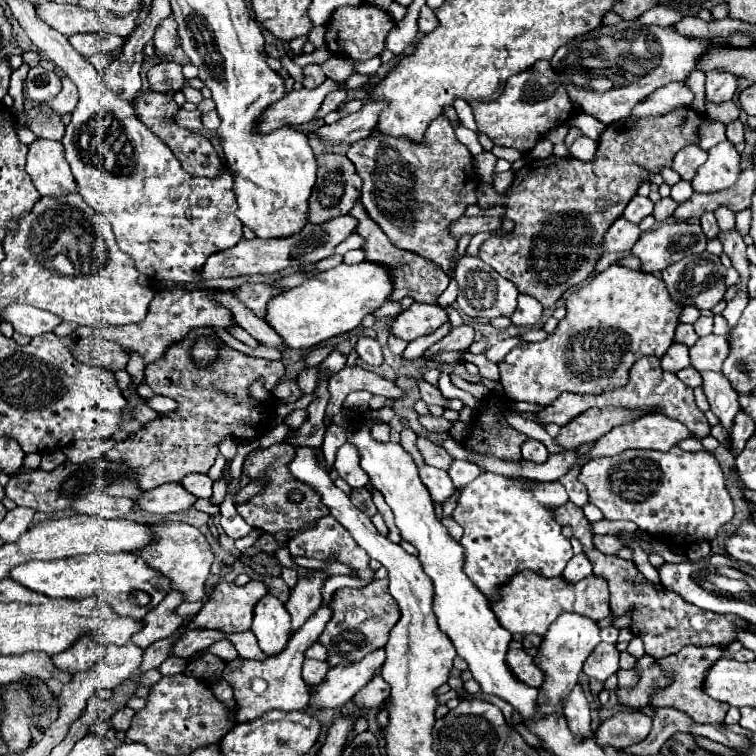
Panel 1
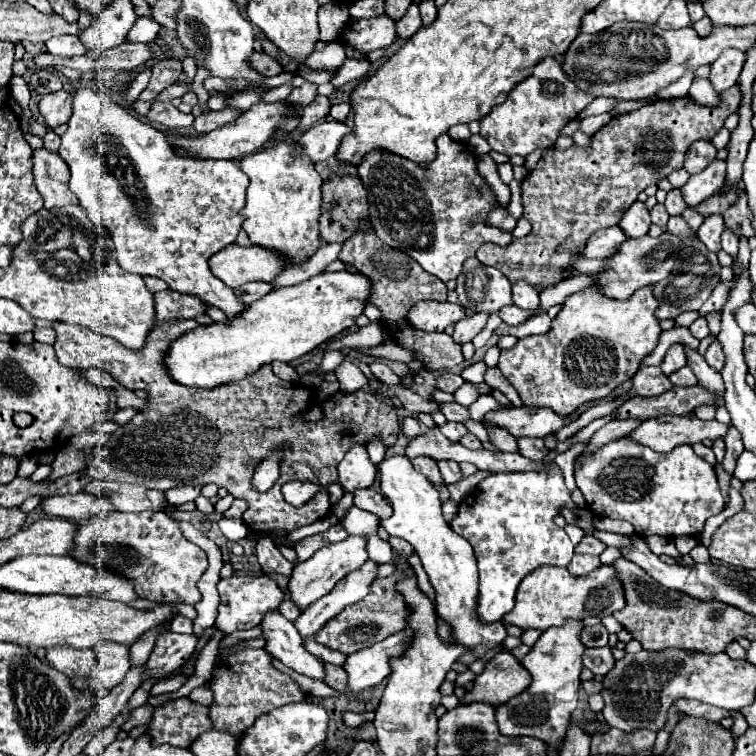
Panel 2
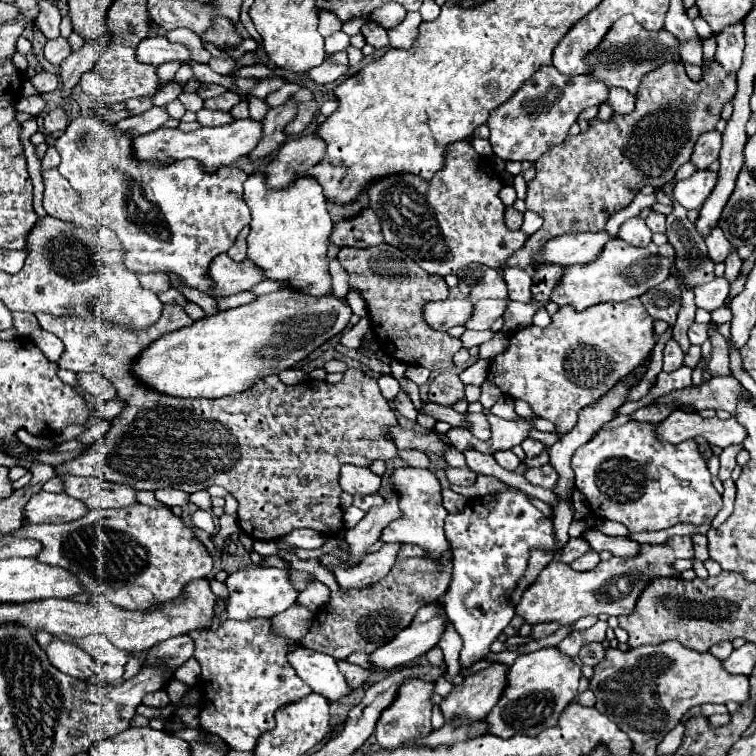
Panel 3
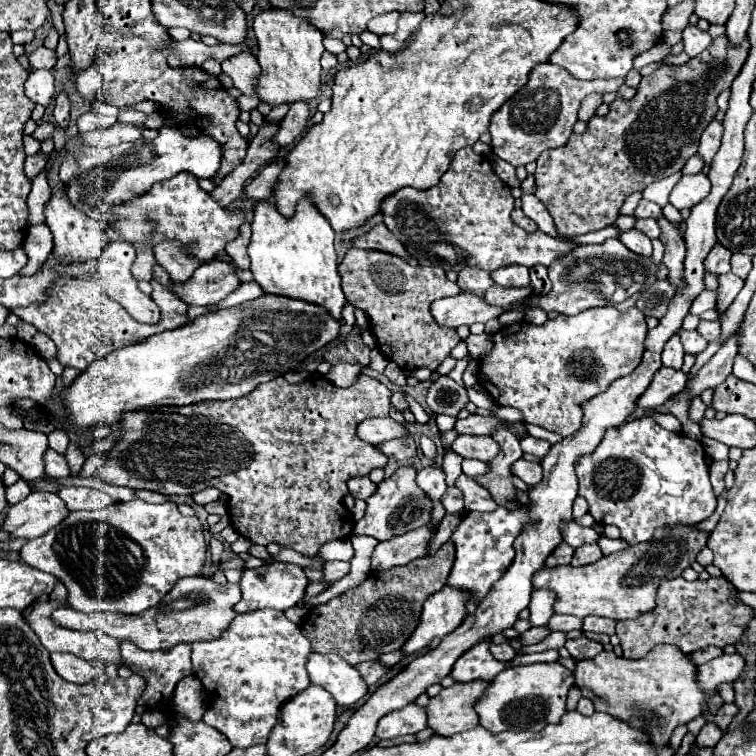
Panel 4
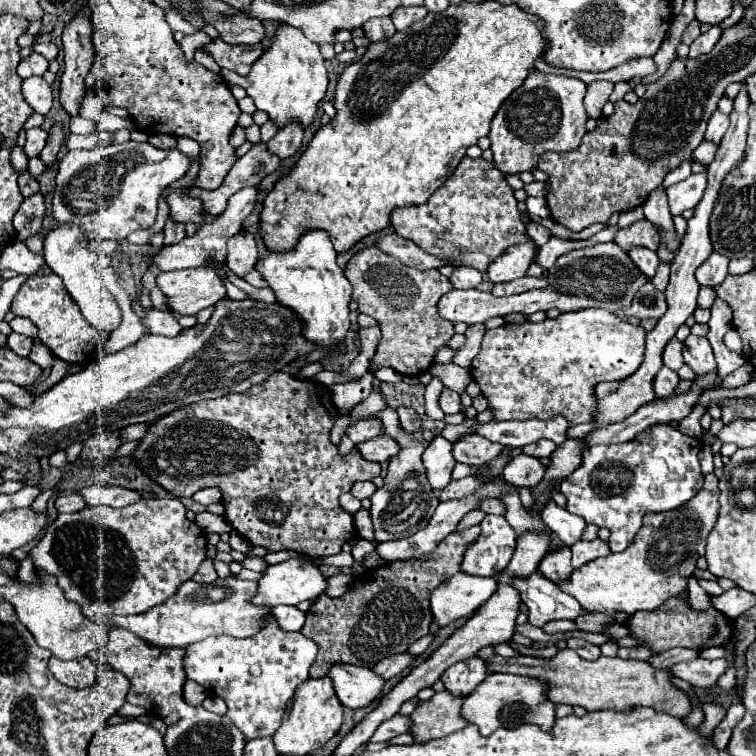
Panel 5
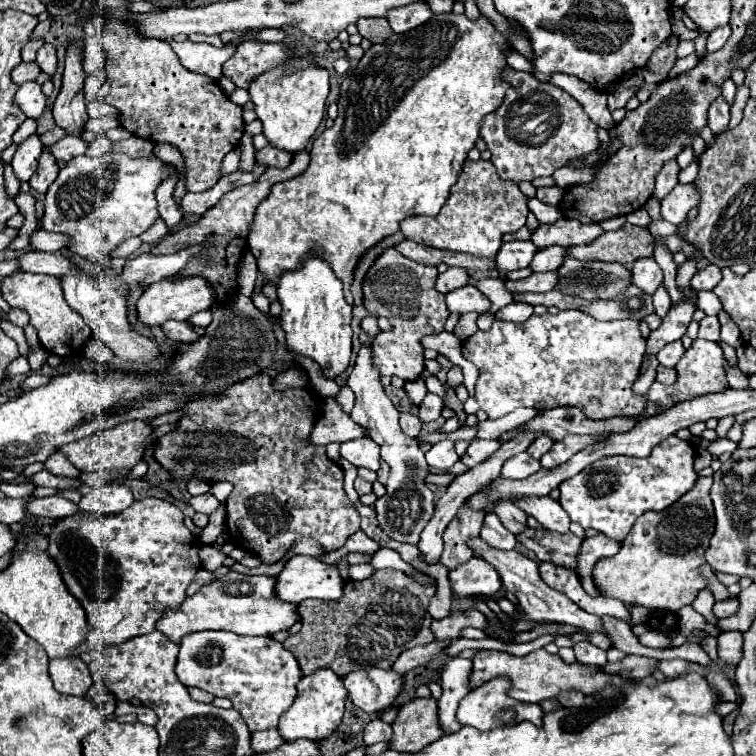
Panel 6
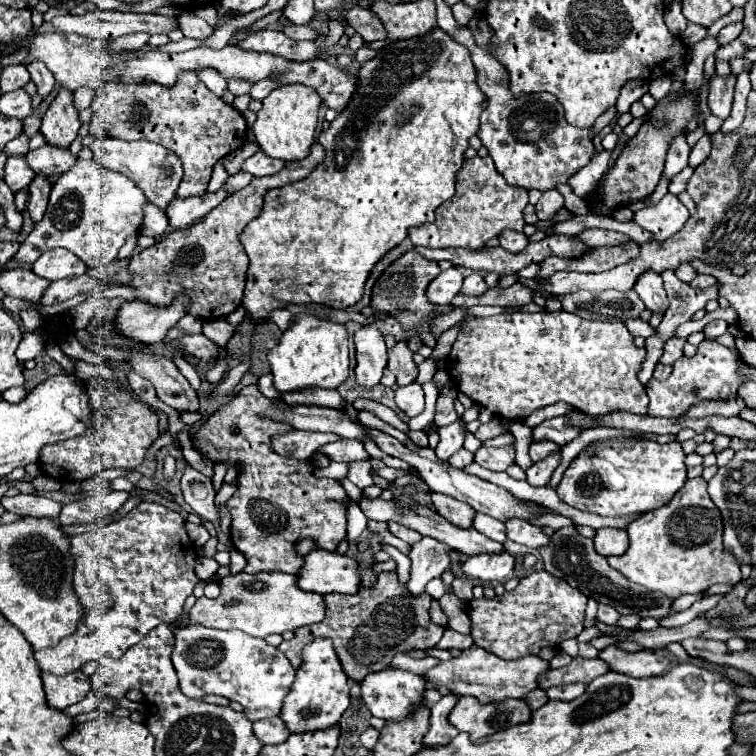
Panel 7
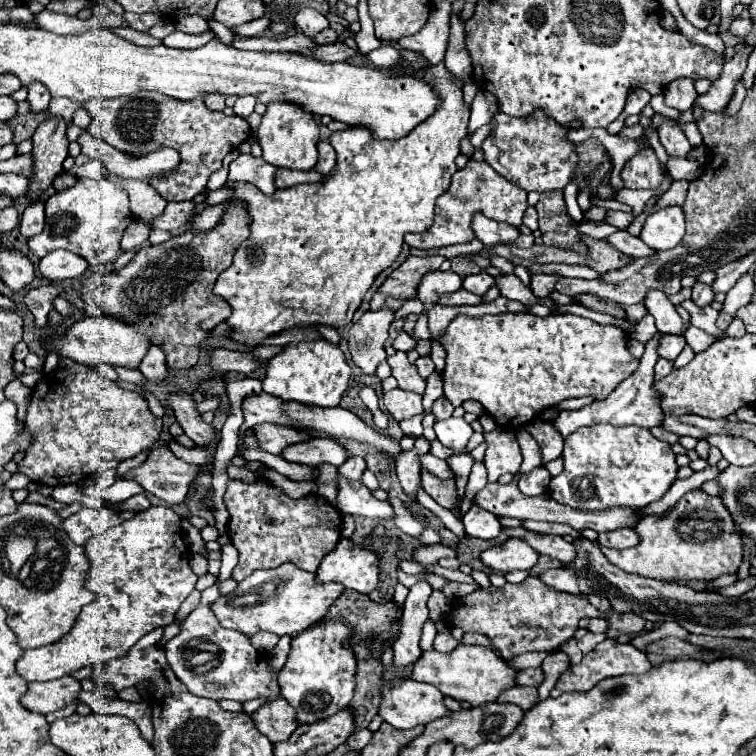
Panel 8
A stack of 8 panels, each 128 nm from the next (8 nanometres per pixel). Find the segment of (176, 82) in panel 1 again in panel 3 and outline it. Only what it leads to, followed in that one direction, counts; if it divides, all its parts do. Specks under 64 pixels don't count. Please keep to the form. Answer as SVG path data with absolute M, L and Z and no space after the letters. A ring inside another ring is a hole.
M164 62L158 66L158 78L160 78L160 84L158 84L158 90L164 88L168 82L174 80L174 74L178 72L182 64L176 64L176 62ZM154 96L132 98L132 100L126 102L126 108L128 108L132 114L142 114L142 112L146 112L148 108L152 108L152 98L154 98Z

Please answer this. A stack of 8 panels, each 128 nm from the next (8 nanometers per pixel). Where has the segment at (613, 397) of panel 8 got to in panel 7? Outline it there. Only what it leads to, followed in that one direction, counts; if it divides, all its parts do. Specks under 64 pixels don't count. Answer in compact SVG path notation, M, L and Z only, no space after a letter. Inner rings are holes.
M662 272L662 278L664 278L664 288L668 292L670 306L664 312L664 318L662 318L660 326L656 328L658 334L652 336L652 338L646 338L644 348L646 348L648 356L646 356L644 364L642 364L642 372L638 374L642 384L646 384L652 378L652 372L654 372L654 366L658 364L664 342L668 338L672 338L676 328L682 322L690 320L694 312L702 310L708 300L718 298L718 286L712 286L712 288L706 288L706 290L694 290L690 284L678 280L674 272ZM558 416L558 418L544 420L536 428L532 428L532 442L546 438L546 440L552 440L552 442L564 446L566 442L574 440L578 434L580 434L578 428L572 428L564 416Z

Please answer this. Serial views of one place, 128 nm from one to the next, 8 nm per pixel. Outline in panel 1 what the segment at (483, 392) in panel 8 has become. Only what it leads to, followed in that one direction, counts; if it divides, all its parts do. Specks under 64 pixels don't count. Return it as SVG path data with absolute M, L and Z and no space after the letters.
M612 264L604 272L594 276L592 282L568 296L566 318L558 322L558 328L544 342L524 342L522 346L510 350L502 362L498 362L504 394L508 394L508 398L512 400L548 406L564 390L578 394L602 394L606 390L620 388L628 382L628 370L636 360L640 360L642 356L662 358L666 354L666 350L674 342L674 330L680 324L682 310L684 306L676 304L668 296L668 288L662 278L644 276L644 272L640 270Z

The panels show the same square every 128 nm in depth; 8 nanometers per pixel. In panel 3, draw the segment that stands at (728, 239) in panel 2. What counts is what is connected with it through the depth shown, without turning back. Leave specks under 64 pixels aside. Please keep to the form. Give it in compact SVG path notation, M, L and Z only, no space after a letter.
M732 246L732 252L728 254L728 260L726 260L726 272L724 272L724 276L726 276L730 282L734 282L736 276L738 276L738 272L740 272L740 268L742 268L742 260L740 260L740 256L738 256L736 246Z

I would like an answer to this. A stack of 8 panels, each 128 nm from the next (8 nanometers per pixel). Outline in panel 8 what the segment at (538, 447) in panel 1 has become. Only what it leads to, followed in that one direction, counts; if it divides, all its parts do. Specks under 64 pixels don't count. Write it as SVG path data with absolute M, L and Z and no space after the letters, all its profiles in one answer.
M536 418L536 420L532 420L532 424L526 424L524 428L526 428L526 430L532 434L532 438L538 442L544 464L546 464L546 462L552 462L554 458L560 456L560 452L562 452L560 446L564 444L564 438L558 434L556 428L552 428L550 422L542 422L540 418Z

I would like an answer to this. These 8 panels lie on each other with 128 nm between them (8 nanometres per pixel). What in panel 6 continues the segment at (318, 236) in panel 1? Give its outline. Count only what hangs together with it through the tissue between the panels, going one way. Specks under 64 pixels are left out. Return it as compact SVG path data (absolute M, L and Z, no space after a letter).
M186 276L186 278L164 278L158 284L152 284L144 290L138 300L138 316L146 326L162 326L164 320L188 320L192 314L200 310L208 310L216 300L216 292L202 276Z

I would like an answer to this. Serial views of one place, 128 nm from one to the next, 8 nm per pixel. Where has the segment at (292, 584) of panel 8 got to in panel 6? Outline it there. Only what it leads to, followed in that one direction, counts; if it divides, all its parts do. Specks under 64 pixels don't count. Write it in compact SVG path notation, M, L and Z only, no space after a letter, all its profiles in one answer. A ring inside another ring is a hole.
M238 572L226 574L226 578L218 578L206 586L202 586L194 596L184 598L180 608L168 608L164 616L156 622L156 630L162 632L174 644L192 632L200 630L230 630L242 636L272 636L278 630L290 628L296 622L296 604L282 602L274 594L276 580L272 576L246 576ZM226 584L242 584L242 592L230 596L224 592Z

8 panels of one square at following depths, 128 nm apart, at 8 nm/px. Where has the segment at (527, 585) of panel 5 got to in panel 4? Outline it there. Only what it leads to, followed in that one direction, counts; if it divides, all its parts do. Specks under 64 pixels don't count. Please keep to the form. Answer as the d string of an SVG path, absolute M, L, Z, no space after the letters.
M534 590L530 600L530 624L532 626L546 626L552 618L552 606L554 606L554 592L550 590Z

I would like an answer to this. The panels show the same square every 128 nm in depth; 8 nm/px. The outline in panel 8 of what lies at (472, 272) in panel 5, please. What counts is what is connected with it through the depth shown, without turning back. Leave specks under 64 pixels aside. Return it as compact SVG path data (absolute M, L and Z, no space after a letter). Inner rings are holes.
M434 270L422 278L422 282L418 286L418 300L424 304L426 310L430 310L436 306L436 300L440 300L442 294L456 292L460 288L462 288L462 278L456 272ZM422 314L422 316L418 316L418 322L416 322L416 326L414 326L414 338L416 340L422 340L422 338L430 338L430 332L428 332L428 324L426 324L428 320L426 320L426 314Z

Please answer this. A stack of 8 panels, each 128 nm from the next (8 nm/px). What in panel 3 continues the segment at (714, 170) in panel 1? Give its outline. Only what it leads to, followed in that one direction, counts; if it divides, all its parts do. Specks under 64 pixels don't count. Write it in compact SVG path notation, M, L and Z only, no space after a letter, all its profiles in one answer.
M696 170L688 180L674 184L674 200L686 210L700 208L716 186L718 174L712 170Z

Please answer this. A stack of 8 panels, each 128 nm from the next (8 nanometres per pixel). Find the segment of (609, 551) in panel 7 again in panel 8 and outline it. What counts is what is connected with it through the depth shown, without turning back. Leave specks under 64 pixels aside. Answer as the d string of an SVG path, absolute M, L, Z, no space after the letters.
M618 528L612 532L604 532L598 536L598 544L604 548L614 548L614 550L624 550L632 548L632 544L638 544L638 534L632 528Z

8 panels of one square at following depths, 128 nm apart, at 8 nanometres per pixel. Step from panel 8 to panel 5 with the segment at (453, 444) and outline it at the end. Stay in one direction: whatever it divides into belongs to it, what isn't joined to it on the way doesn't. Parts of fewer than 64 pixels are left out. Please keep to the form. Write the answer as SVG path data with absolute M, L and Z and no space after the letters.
M436 436L430 446L422 454L424 466L426 466L426 476L428 482L434 490L442 490L452 476L452 468L456 464L452 456L452 442Z

